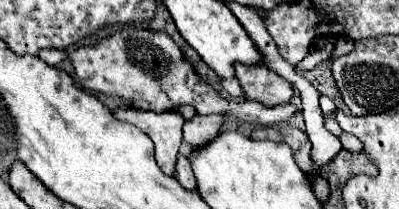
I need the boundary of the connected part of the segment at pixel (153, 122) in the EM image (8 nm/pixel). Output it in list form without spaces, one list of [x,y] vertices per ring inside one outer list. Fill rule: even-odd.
[[[120,107],[116,109],[114,117],[144,131],[156,145],[158,167],[166,175],[174,175],[184,125],[184,117],[178,111],[154,113],[154,111],[134,111],[130,107]]]

